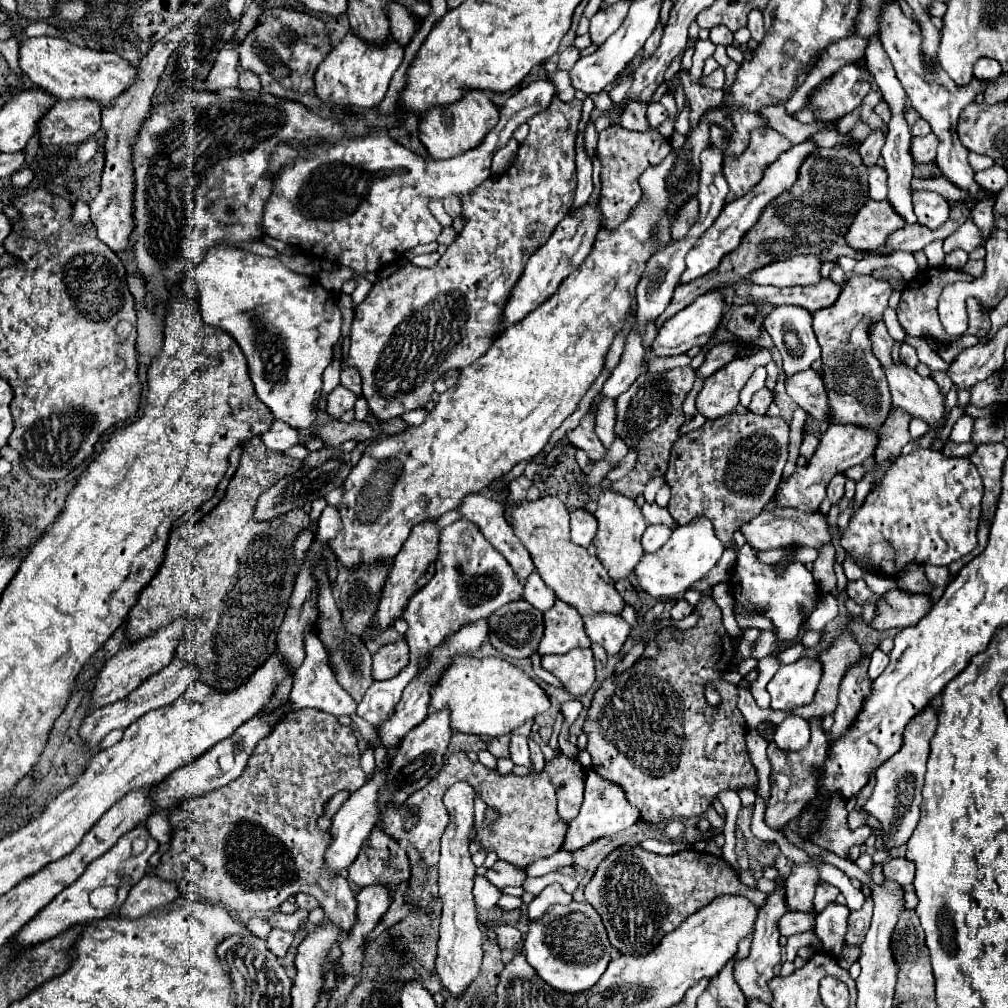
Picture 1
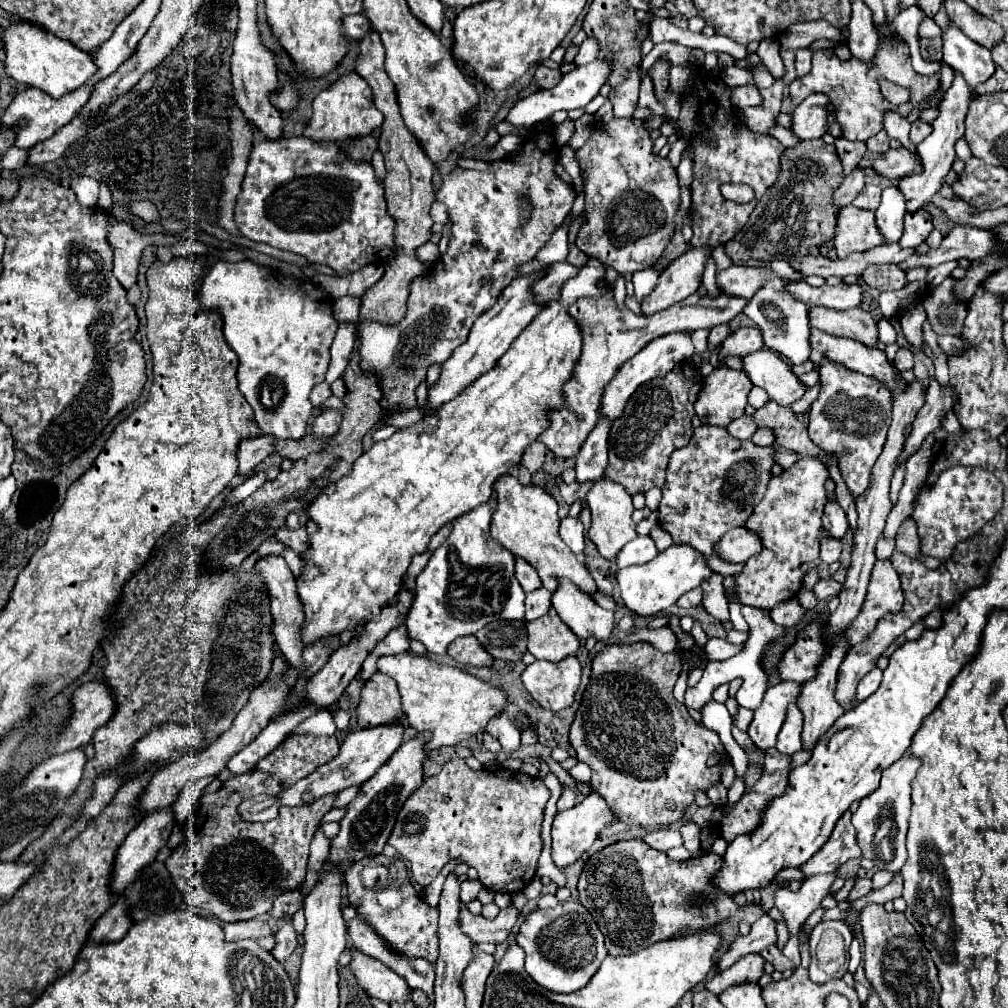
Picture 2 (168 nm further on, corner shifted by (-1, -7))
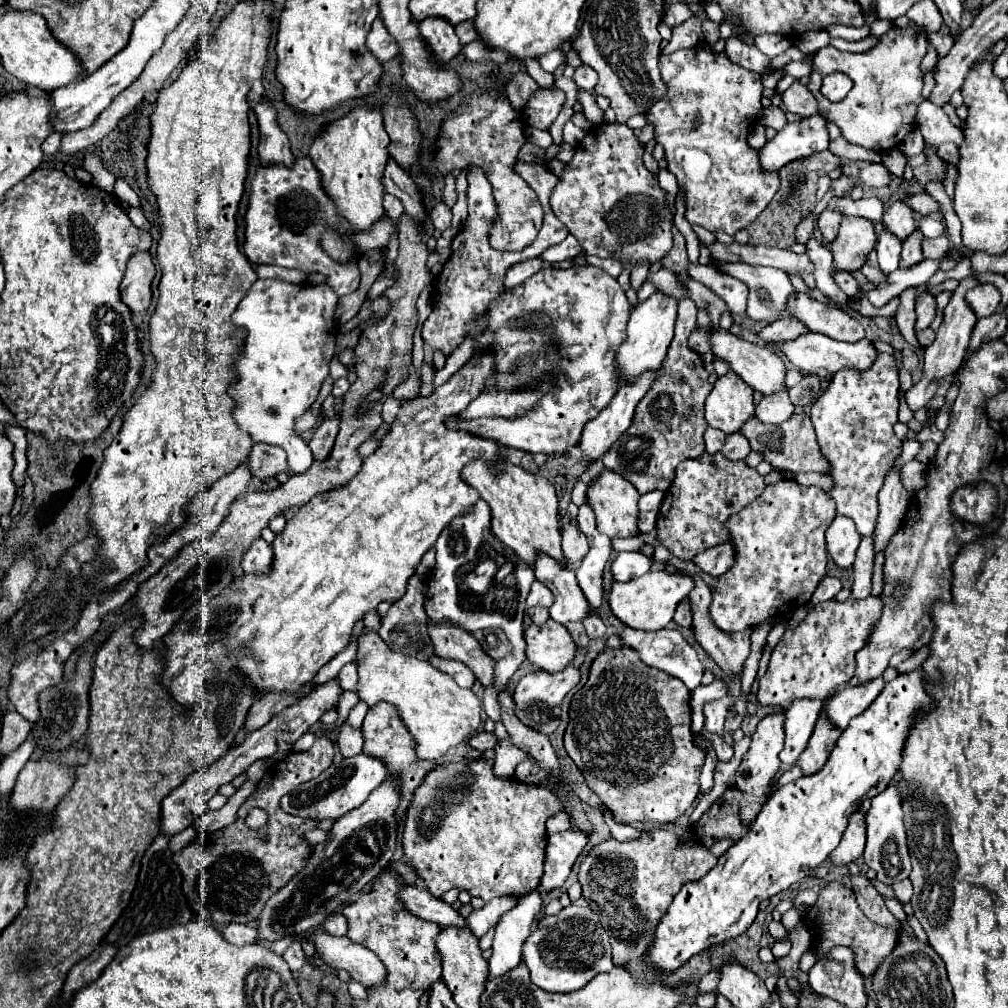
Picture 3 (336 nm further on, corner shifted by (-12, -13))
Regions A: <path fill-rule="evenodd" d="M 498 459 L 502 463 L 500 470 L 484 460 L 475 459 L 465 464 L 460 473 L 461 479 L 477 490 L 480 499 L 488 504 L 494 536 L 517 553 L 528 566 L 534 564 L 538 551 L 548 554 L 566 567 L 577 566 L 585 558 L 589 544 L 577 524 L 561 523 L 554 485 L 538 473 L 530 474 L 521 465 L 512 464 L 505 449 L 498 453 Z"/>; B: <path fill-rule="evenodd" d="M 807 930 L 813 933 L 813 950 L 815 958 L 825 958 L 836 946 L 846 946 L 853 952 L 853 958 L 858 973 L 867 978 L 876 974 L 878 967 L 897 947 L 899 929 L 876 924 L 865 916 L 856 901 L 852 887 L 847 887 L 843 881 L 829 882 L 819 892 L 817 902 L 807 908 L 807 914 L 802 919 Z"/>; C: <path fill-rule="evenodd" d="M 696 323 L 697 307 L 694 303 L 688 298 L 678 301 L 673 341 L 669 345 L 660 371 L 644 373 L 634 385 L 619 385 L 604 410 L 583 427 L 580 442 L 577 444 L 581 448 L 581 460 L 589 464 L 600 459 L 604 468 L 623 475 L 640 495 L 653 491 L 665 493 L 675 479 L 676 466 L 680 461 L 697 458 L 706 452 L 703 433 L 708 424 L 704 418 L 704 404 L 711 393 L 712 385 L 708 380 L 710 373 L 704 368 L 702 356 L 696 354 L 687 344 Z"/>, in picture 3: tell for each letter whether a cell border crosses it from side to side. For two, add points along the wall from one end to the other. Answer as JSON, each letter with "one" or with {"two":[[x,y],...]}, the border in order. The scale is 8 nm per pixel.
{"A":{"two":[[561,523],[559,525],[560,549],[561,560],[564,564]]},"B":"one","C":{"two":[[659,371],[648,390],[636,403],[624,432],[601,458]]}}

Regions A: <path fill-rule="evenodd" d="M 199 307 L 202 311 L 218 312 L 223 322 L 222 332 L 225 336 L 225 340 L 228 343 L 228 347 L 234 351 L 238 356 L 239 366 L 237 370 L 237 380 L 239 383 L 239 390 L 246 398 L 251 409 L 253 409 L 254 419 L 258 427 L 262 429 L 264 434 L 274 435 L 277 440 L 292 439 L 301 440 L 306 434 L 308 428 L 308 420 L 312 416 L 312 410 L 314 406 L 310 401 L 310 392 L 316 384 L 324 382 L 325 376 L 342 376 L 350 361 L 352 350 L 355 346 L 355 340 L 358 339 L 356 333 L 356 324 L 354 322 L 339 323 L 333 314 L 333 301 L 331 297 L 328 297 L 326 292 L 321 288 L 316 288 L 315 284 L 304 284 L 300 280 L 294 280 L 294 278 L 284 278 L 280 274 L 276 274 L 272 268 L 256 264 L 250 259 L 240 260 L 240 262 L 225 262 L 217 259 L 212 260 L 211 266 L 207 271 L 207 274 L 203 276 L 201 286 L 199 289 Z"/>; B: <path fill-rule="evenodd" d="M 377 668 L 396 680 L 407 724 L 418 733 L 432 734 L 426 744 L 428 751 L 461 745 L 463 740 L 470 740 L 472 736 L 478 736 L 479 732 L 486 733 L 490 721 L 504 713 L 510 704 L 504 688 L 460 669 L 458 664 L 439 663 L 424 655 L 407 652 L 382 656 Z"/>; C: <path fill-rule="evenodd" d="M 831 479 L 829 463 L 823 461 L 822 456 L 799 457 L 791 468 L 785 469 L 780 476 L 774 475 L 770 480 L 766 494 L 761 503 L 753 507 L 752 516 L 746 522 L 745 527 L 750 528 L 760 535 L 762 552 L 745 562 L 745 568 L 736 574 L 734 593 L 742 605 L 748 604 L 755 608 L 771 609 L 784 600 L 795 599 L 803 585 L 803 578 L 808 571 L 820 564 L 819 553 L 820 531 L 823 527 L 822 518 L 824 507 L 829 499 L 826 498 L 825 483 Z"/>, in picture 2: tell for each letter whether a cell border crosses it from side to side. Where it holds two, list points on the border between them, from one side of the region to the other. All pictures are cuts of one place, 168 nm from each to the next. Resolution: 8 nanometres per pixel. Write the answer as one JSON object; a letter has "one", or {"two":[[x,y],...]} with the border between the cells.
{"A":{"two":[[339,323],[330,346],[330,361],[325,375]]},"B":"one","C":"one"}

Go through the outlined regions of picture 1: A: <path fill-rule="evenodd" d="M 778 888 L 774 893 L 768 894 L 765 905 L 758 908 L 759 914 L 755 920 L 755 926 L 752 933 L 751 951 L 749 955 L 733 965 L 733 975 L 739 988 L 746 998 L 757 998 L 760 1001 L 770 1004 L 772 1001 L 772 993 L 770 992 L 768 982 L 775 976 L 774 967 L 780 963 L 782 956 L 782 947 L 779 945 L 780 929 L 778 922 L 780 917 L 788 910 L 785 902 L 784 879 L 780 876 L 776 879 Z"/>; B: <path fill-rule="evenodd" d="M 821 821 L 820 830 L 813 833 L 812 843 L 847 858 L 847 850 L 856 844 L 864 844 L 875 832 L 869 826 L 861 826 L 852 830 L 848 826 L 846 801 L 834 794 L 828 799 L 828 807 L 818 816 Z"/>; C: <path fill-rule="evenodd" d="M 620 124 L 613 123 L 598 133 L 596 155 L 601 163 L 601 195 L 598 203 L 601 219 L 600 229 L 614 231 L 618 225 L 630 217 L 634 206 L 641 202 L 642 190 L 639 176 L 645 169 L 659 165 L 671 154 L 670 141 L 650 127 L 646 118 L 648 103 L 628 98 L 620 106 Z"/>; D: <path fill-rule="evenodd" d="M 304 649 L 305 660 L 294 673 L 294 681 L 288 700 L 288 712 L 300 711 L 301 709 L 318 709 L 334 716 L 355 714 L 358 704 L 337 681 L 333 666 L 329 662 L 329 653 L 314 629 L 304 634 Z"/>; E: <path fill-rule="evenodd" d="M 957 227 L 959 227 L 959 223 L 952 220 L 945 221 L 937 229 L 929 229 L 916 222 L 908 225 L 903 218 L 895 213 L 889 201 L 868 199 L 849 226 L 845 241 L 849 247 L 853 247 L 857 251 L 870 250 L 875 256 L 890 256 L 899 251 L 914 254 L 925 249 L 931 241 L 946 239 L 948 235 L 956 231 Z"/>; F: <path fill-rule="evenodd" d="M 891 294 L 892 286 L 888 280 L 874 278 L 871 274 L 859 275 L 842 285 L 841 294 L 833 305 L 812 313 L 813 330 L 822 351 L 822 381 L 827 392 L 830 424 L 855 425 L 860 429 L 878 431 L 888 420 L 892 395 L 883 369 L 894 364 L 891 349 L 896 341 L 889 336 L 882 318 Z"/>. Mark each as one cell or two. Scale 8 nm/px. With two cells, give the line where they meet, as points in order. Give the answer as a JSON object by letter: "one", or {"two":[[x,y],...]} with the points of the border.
{"A":"one","B":"one","C":{"two":[[619,124],[633,131],[644,131],[650,128]]},"D":"one","E":{"two":[[905,224],[893,231],[879,247],[871,251]]},"F":{"two":[[881,320],[876,320],[867,331],[871,350],[883,368]]}}

